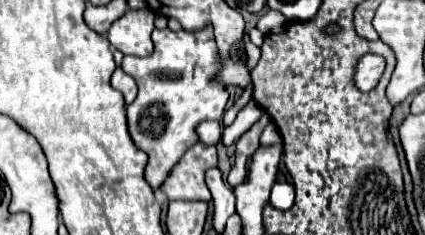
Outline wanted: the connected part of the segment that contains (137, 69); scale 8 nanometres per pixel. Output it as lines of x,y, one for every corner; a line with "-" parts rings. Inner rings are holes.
154,29
152,41
154,41
154,53
150,55
150,59
124,57
122,63
124,63
124,71
130,77
134,77
134,81
138,83
138,95
126,107
128,133
134,141
134,145
148,155
146,181
152,185
154,191
158,191
162,187
162,183
166,181
166,177
170,175
170,171
174,169
174,165
182,159
186,149
198,143
198,135
196,135
198,123
202,123
206,119
214,119
214,121
222,119
222,113
224,113
224,107
228,101
228,93
222,85
216,85
210,81
218,69
216,41
212,37
212,29
204,29
204,31
196,31
196,33
190,33
190,31
174,33
170,29

